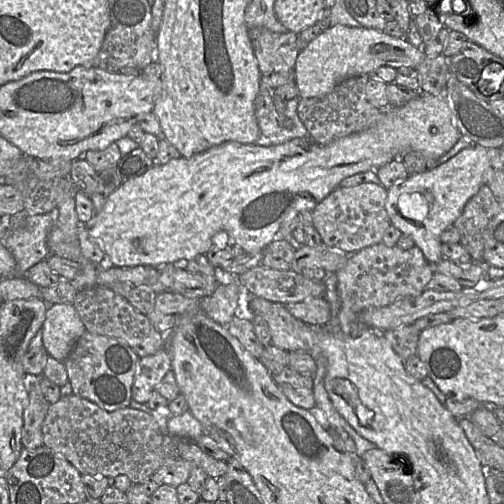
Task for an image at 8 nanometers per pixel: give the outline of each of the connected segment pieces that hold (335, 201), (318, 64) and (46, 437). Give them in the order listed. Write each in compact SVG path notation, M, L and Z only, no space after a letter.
M381 184L337 187L311 211L312 225L326 246L354 254L382 242L386 229L391 225L385 210L386 197L387 189Z
M338 24L322 31L299 52L294 83L299 90L298 98L314 98L330 93L344 80L369 75L380 67L416 69L425 57L422 49L414 47L405 38L395 38L375 29Z
M74 393L50 405L42 432L44 445L62 455L82 475L126 475L133 484L139 484L152 477L164 458L164 435L150 414L131 407L109 412Z

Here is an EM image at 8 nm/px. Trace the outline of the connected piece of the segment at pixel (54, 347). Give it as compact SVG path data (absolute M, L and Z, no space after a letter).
M55 303L48 306L41 328L47 353L64 362L86 327L73 303Z

